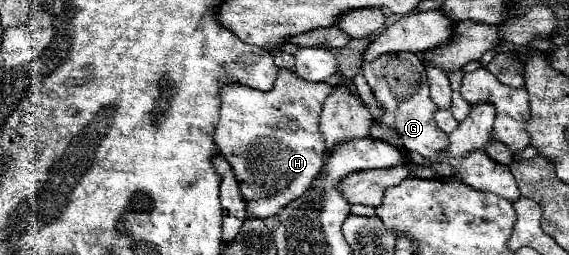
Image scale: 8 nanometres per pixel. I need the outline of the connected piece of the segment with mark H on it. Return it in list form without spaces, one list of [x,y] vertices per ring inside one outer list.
[[[279,70],[273,90],[261,92],[249,88],[239,82],[229,82],[221,88],[221,114],[219,124],[215,128],[215,144],[227,162],[233,166],[235,178],[239,182],[241,194],[247,200],[247,212],[257,218],[277,216],[289,202],[299,198],[311,182],[319,176],[325,164],[325,142],[317,122],[323,108],[325,98],[335,90],[335,86],[327,82],[305,82],[293,70]]]

